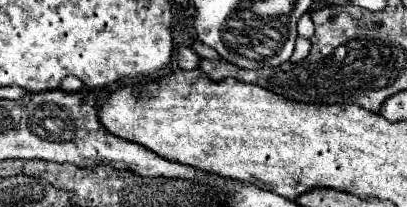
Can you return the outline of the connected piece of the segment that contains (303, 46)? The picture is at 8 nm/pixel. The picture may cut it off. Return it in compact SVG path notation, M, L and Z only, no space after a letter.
M296 38L296 46L294 46L294 54L292 54L292 62L300 62L310 50L310 42L306 38Z

